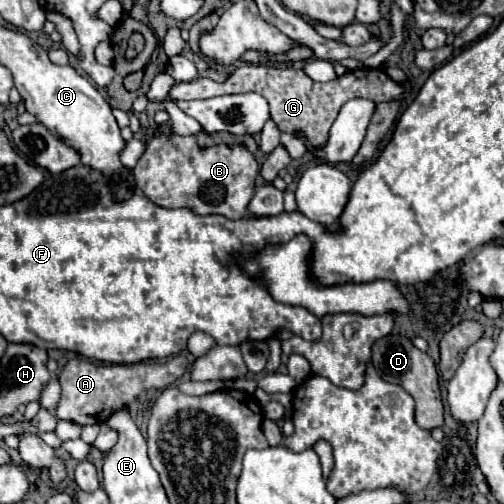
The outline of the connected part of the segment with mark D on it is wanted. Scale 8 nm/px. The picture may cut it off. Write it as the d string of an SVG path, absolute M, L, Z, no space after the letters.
M391 334L391 336L385 336L385 338L379 338L375 344L373 344L373 358L371 358L371 364L377 368L379 376L385 380L385 382L391 382L391 384L399 384L403 386L415 400L415 422L425 428L425 430L433 430L433 428L439 428L443 426L443 416L445 416L445 408L443 408L443 402L441 402L441 390L439 390L439 376L437 376L437 370L435 370L435 362L433 358L423 352L423 350L417 350L409 338L405 336L399 336L399 334Z

